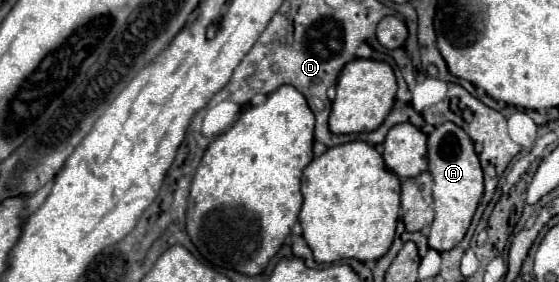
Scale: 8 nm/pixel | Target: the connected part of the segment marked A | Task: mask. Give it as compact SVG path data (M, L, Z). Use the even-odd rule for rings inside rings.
M443 123L435 127L427 135L427 159L429 173L433 175L433 205L435 219L429 231L429 247L435 251L453 249L467 233L469 223L479 205L479 197L483 193L483 171L479 165L479 157L473 149L473 141L469 135L457 127L455 123Z

